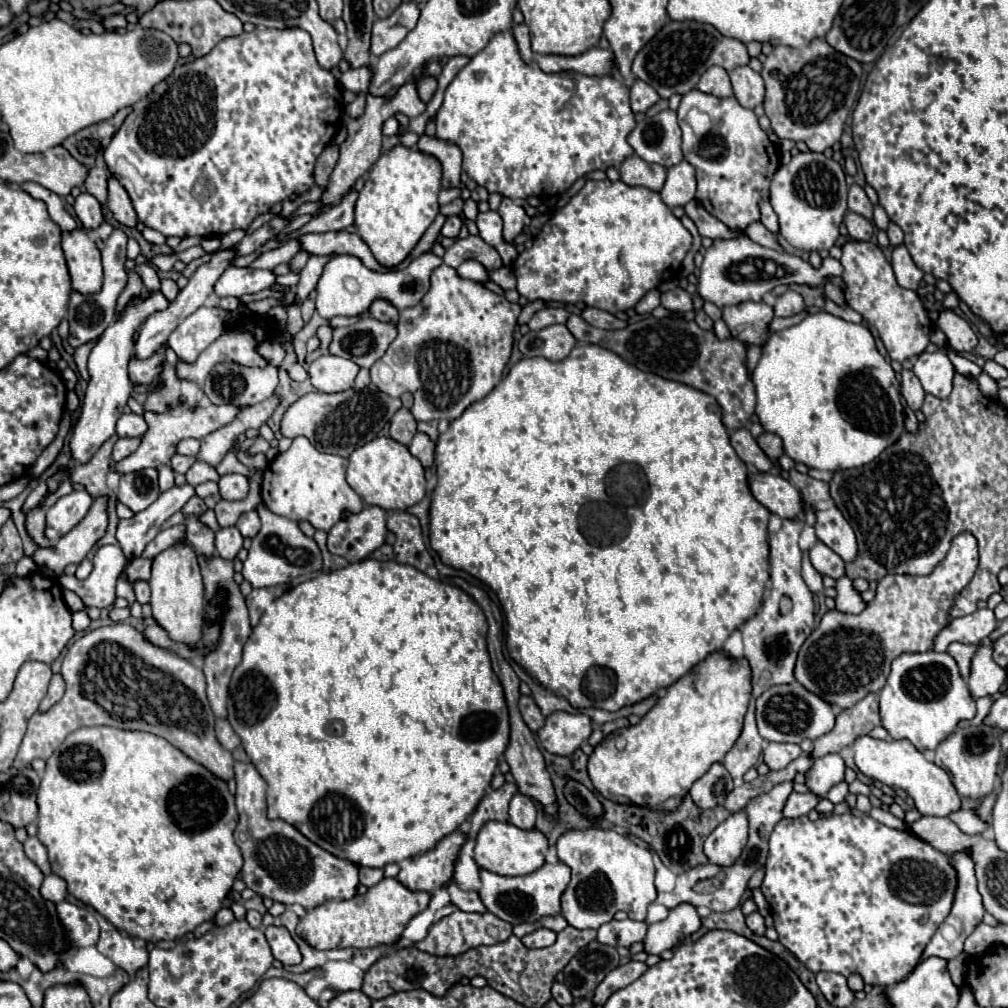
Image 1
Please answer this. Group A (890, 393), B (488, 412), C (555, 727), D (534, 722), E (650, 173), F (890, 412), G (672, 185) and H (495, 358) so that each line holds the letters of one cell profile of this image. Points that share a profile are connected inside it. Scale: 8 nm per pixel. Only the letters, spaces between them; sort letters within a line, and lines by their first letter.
A F
B
C
D
E
G
H

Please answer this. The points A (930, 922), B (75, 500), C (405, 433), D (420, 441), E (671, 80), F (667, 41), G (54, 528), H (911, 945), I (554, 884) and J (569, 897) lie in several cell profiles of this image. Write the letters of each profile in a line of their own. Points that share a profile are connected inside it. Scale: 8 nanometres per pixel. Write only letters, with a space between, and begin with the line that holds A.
A H
B G
C
D
E F
I
J

